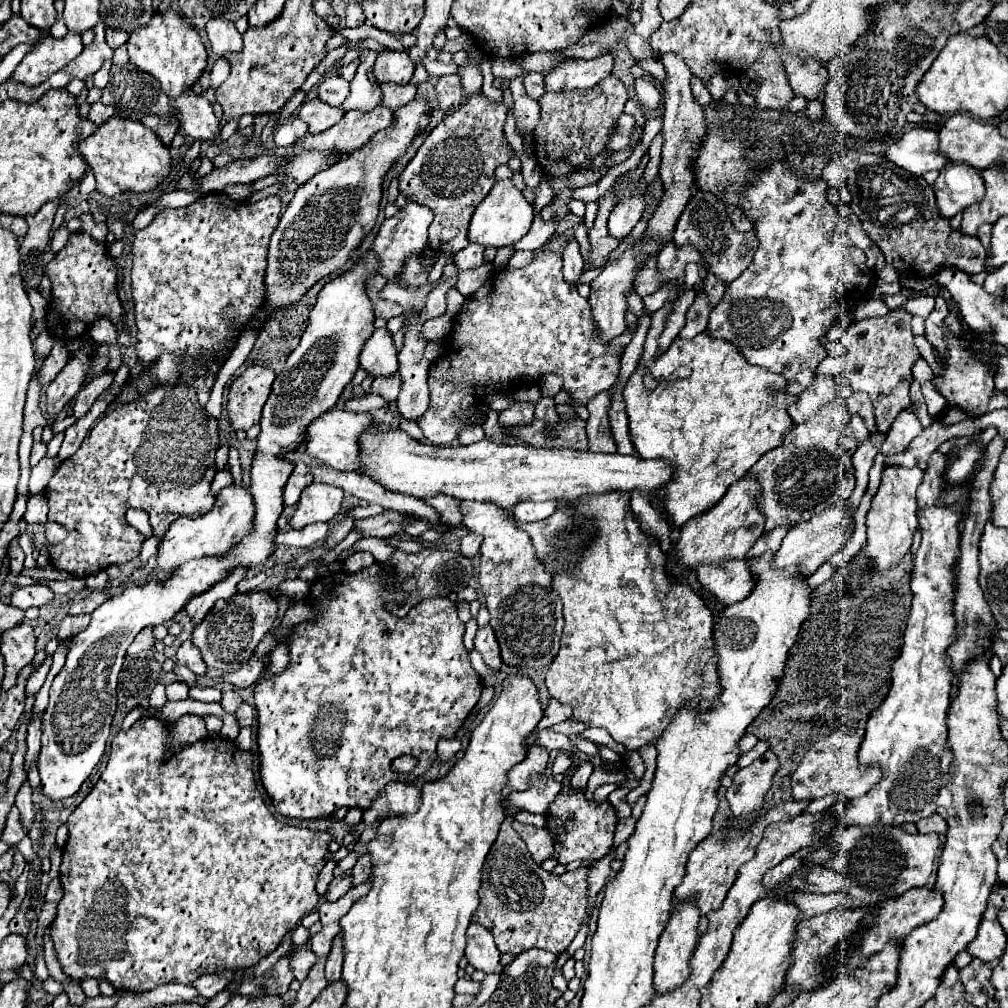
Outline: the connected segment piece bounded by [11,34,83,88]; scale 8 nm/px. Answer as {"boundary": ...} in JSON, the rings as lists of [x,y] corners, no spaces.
{"boundary":[[[67,34],[61,40],[47,36],[37,44],[37,48],[25,54],[25,58],[13,70],[11,80],[25,84],[29,88],[39,86],[51,74],[59,72],[65,64],[75,60],[81,54],[81,50],[83,50],[83,44],[79,34]]]}

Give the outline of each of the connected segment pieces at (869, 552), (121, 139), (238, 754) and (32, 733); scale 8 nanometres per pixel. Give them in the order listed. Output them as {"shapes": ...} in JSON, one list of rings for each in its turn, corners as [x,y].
{"shapes":[[[[887,466],[881,476],[881,484],[877,494],[871,500],[871,510],[867,514],[867,546],[865,556],[871,558],[871,566],[875,570],[893,568],[909,550],[913,542],[913,534],[919,528],[917,522],[917,504],[915,490],[921,484],[923,470],[921,468],[905,468],[905,466]]],[[[111,116],[91,136],[81,140],[79,154],[95,174],[97,192],[109,198],[125,192],[149,192],[157,188],[171,172],[169,148],[157,138],[157,134],[153,134],[147,126],[141,126],[141,122],[121,116]]],[[[141,718],[137,720],[127,732],[119,732],[111,742],[111,754],[105,772],[101,774],[95,788],[89,796],[75,808],[75,812],[67,820],[69,840],[63,848],[63,864],[61,864],[61,886],[63,898],[59,902],[57,918],[51,924],[51,938],[57,950],[59,964],[69,978],[83,980],[107,980],[115,990],[133,990],[143,992],[151,990],[159,984],[169,982],[195,982],[203,974],[213,974],[225,968],[253,968],[259,964],[261,958],[269,956],[281,942],[281,938],[299,926],[299,920],[313,912],[319,902],[315,892],[315,882],[325,866],[327,844],[331,842],[331,834],[327,832],[313,832],[307,828],[289,828],[265,806],[255,780],[253,780],[253,756],[251,752],[239,750],[235,742],[225,740],[221,736],[205,738],[191,746],[185,746],[179,754],[171,760],[163,762],[165,742],[169,740],[169,730],[163,722],[155,718]]],[[[43,712],[35,720],[31,720],[31,724],[29,724],[29,734],[27,734],[27,748],[29,750],[27,750],[27,756],[25,756],[25,762],[27,762],[25,768],[29,768],[39,756],[39,748],[41,748],[41,718],[43,718]]]]}

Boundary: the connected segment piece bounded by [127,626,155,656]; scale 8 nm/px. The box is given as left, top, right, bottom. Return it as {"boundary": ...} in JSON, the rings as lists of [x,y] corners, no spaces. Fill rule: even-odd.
{"boundary":[[[147,626],[145,630],[141,630],[139,634],[137,634],[137,638],[133,640],[133,644],[129,646],[129,650],[127,650],[127,654],[129,656],[133,656],[133,654],[139,654],[139,652],[143,652],[143,650],[149,650],[151,646],[153,646],[153,636],[151,636],[151,626]]]}

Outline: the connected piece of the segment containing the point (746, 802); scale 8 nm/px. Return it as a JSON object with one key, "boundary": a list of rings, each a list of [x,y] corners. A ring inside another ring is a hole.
{"boundary":[[[765,752],[761,760],[755,760],[751,766],[741,768],[733,776],[733,784],[725,796],[737,818],[749,820],[761,814],[765,794],[771,788],[771,778],[777,770],[777,756],[773,752]]]}

